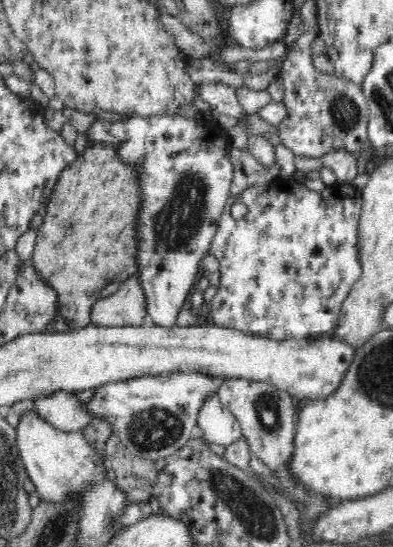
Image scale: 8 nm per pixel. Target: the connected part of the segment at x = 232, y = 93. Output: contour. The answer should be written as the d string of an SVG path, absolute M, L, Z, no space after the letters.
M206 82L199 84L201 99L218 113L225 113L235 119L243 119L247 113L243 110L241 102L237 98L235 84L221 82Z

